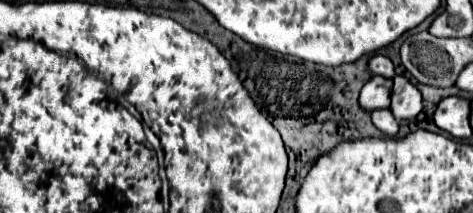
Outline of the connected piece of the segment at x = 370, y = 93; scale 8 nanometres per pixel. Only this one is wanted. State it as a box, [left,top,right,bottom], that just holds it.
[360,76,392,112]

